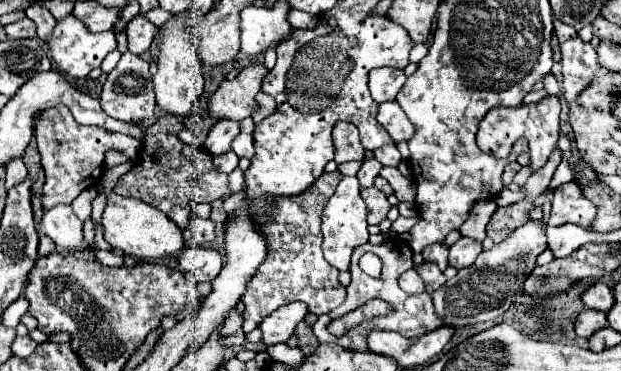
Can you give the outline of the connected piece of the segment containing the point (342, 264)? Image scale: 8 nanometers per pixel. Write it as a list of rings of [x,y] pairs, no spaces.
[[[343,177],[333,193],[333,197],[327,201],[323,209],[323,221],[321,221],[321,233],[323,233],[323,255],[329,265],[333,265],[339,271],[349,271],[351,253],[357,245],[367,243],[369,231],[367,231],[367,207],[365,201],[359,195],[359,181],[357,177]]]

